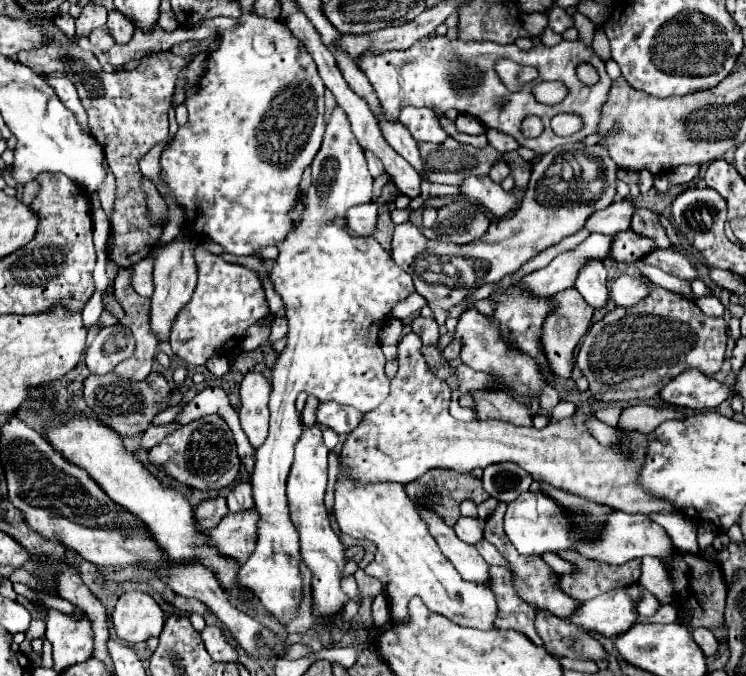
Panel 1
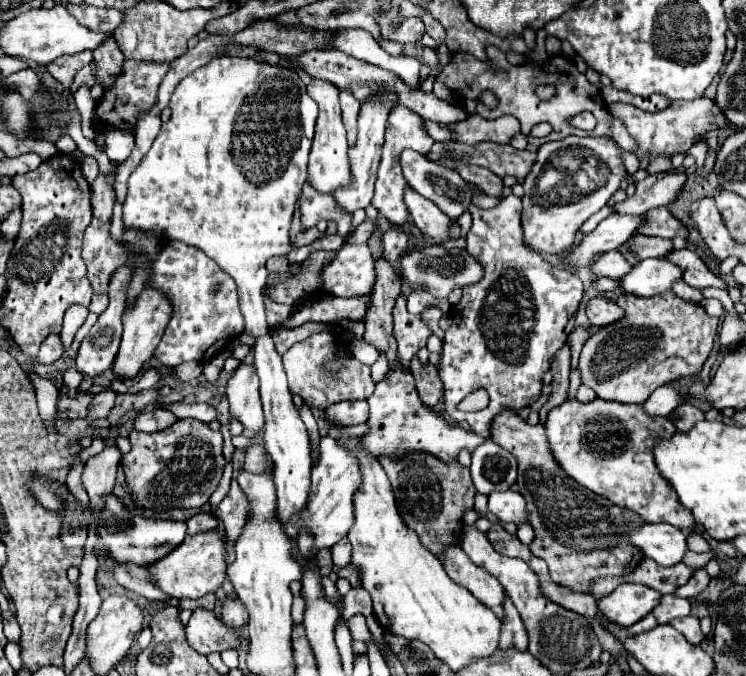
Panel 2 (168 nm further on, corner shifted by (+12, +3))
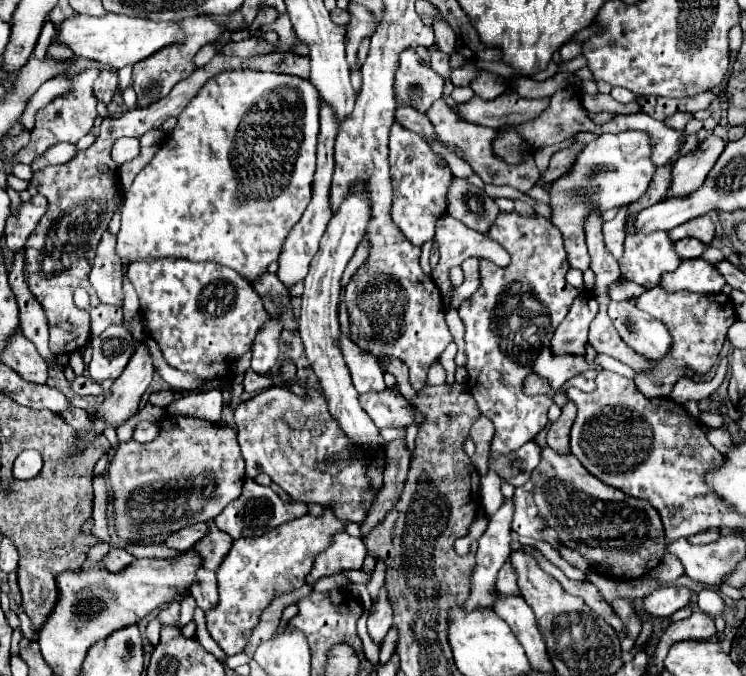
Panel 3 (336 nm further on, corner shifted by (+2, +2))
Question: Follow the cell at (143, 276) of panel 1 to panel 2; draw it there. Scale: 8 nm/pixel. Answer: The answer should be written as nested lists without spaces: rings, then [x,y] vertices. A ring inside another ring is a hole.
[[[122,266],[120,270],[116,270],[116,274],[110,280],[110,292],[108,292],[109,305],[104,314],[98,316],[96,324],[92,326],[92,330],[88,332],[88,336],[82,340],[78,356],[76,356],[76,370],[84,376],[98,376],[104,370],[108,370],[116,358],[118,346],[120,346],[120,338],[122,338],[122,314],[124,312],[124,300],[126,300],[126,288],[130,284],[132,272],[128,266]]]

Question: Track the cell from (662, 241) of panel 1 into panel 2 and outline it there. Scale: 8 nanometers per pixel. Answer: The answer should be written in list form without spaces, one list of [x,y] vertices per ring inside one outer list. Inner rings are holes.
[[[668,208],[650,210],[646,216],[648,216],[648,222],[640,226],[640,234],[660,236],[660,238],[676,238],[682,234],[684,234],[684,238],[688,236],[686,226],[676,216],[672,216],[672,212]]]

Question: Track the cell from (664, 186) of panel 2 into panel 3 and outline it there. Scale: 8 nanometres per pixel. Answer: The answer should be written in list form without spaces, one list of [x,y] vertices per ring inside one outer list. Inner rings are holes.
[[[710,135],[696,153],[680,157],[672,165],[672,179],[670,179],[666,199],[686,197],[690,193],[698,191],[698,187],[704,183],[706,175],[714,167],[716,159],[724,151],[724,145],[726,145],[724,139],[720,139],[716,135]]]

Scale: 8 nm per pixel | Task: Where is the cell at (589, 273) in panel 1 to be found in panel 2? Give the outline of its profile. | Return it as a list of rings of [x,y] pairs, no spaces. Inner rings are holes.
[[[596,296],[588,302],[586,314],[590,318],[590,324],[596,328],[602,326],[610,326],[612,322],[618,322],[620,318],[624,318],[624,310],[620,306],[616,306],[616,302],[604,298],[604,296]]]

